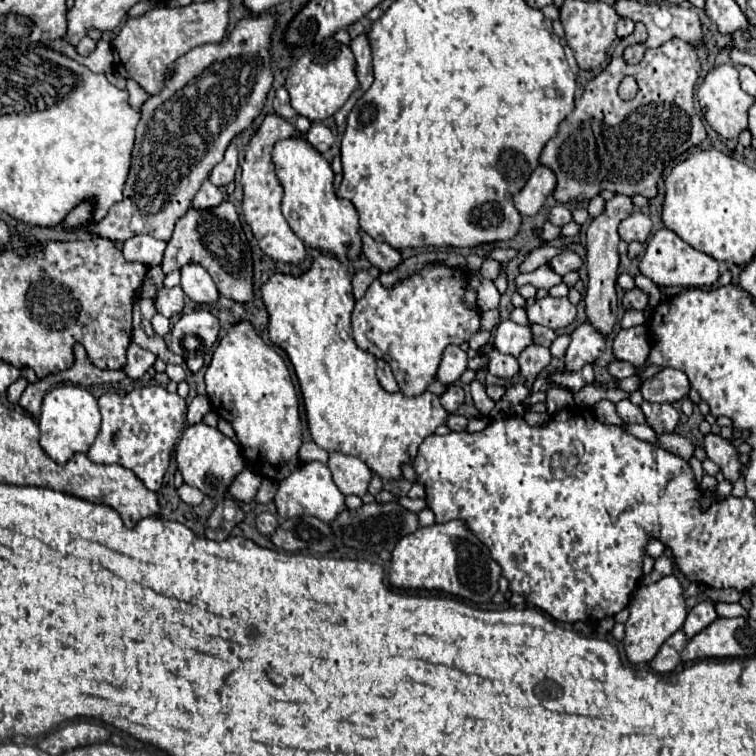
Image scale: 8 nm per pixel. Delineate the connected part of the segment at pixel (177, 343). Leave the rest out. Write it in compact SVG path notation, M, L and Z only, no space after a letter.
M209 310L183 314L171 328L169 350L187 358L203 356L219 336L219 320Z

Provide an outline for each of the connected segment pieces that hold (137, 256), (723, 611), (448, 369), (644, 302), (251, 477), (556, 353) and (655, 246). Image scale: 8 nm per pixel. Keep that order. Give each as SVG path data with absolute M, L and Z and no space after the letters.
M137 234L137 236L129 238L121 246L121 250L123 250L123 256L127 260L131 260L131 262L155 266L155 264L161 264L165 246L167 246L167 242L157 240L157 238L149 236L149 234Z
M717 602L717 604L715 604L715 612L717 612L721 618L747 616L747 610L745 610L741 604L723 604L723 602Z
M451 344L443 352L443 360L437 370L437 380L441 380L445 386L455 384L465 372L465 368L467 368L467 354L459 346Z
M635 286L635 288L631 288L631 290L625 292L625 296L623 296L623 306L625 306L627 310L629 310L629 308L645 310L645 308L649 306L649 296Z
M245 468L231 484L229 494L239 502L251 502L251 500L255 500L259 486L261 486L261 476L257 472L253 472L251 468Z
M559 334L559 336L553 340L553 344L551 344L551 356L553 356L553 358L563 358L569 342L571 342L571 334Z
M667 228L657 230L649 240L645 252L647 254L643 254L639 260L639 270L643 276L651 278L659 286L689 286L689 284L707 286L707 284L715 284L719 278L717 260L685 244L673 230Z

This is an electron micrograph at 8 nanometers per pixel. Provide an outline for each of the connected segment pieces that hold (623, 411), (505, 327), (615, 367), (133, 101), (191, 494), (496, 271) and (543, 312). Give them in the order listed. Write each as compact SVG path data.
M625 398L625 400L621 400L617 404L617 412L619 412L619 418L623 422L629 422L629 424L645 424L647 422L645 414L641 412L641 408L635 406L635 404L631 404L629 398Z
M503 320L497 330L495 330L495 348L501 354L511 354L511 356L519 356L527 346L533 344L531 338L531 328L529 326L521 326L515 324L513 320Z
M615 360L615 362L611 362L609 364L609 374L613 376L613 378L617 378L617 380L623 380L623 378L629 378L629 376L633 376L637 370L635 370L635 366L631 366L629 362L621 362L621 360Z
M127 80L127 90L129 90L129 104L135 108L141 108L143 102L149 98L149 94L135 80Z
M181 484L181 486L177 488L177 494L179 494L179 498L181 498L183 502L187 502L187 504L201 504L201 500L203 500L203 492L201 492L199 488L189 486L189 484Z
M485 258L483 264L481 264L481 268L479 268L479 272L481 272L485 278L495 280L495 278L501 274L501 264L499 264L497 260L493 260L493 258Z
M545 296L527 308L527 316L531 324L541 324L551 330L559 330L575 320L575 306L569 302L569 298Z

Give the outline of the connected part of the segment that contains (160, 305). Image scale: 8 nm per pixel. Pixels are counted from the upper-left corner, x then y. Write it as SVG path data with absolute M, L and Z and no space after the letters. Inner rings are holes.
M173 286L169 290L161 290L157 296L157 312L165 318L175 318L183 310L183 290L181 286Z

